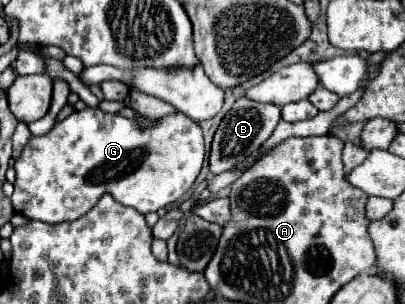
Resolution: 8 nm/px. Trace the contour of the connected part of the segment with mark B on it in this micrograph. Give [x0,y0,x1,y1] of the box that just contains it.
[209,97,281,175]

